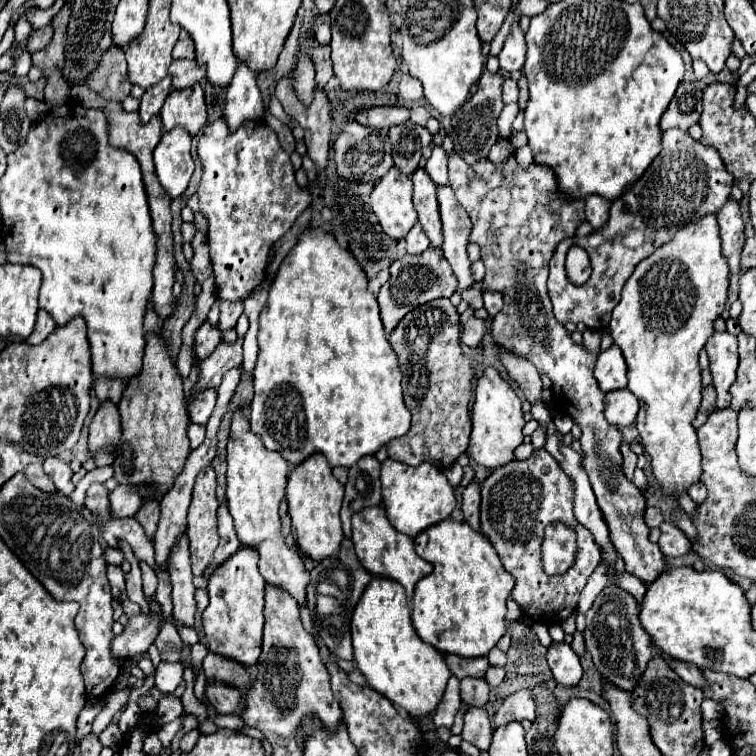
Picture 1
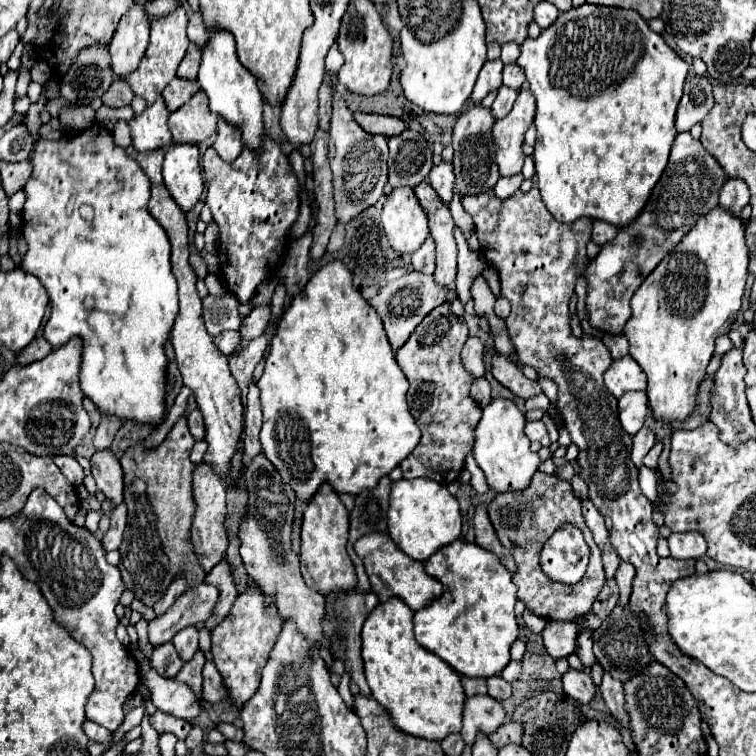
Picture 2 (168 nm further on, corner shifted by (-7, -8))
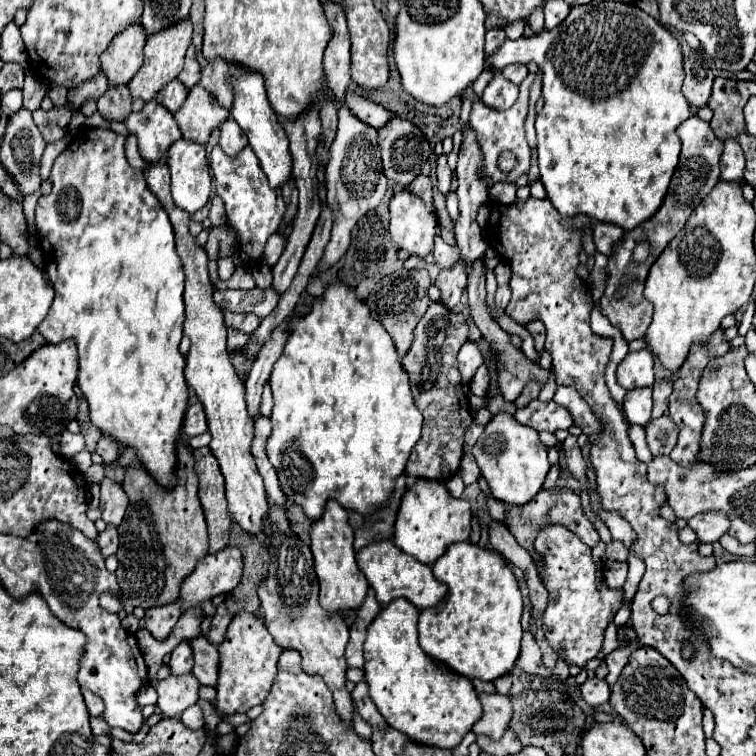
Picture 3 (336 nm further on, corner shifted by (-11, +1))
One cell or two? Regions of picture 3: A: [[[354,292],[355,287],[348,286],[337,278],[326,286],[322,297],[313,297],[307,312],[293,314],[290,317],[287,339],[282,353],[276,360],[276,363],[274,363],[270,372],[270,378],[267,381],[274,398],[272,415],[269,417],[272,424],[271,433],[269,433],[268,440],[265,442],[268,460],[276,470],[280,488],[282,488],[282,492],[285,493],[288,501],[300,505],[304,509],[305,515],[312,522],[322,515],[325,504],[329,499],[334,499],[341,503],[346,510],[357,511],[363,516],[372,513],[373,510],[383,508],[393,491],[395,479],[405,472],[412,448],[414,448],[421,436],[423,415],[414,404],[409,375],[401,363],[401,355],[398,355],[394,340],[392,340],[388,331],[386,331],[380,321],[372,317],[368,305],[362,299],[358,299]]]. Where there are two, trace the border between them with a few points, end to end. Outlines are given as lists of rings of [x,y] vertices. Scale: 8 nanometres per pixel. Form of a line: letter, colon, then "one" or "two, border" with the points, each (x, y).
A: one

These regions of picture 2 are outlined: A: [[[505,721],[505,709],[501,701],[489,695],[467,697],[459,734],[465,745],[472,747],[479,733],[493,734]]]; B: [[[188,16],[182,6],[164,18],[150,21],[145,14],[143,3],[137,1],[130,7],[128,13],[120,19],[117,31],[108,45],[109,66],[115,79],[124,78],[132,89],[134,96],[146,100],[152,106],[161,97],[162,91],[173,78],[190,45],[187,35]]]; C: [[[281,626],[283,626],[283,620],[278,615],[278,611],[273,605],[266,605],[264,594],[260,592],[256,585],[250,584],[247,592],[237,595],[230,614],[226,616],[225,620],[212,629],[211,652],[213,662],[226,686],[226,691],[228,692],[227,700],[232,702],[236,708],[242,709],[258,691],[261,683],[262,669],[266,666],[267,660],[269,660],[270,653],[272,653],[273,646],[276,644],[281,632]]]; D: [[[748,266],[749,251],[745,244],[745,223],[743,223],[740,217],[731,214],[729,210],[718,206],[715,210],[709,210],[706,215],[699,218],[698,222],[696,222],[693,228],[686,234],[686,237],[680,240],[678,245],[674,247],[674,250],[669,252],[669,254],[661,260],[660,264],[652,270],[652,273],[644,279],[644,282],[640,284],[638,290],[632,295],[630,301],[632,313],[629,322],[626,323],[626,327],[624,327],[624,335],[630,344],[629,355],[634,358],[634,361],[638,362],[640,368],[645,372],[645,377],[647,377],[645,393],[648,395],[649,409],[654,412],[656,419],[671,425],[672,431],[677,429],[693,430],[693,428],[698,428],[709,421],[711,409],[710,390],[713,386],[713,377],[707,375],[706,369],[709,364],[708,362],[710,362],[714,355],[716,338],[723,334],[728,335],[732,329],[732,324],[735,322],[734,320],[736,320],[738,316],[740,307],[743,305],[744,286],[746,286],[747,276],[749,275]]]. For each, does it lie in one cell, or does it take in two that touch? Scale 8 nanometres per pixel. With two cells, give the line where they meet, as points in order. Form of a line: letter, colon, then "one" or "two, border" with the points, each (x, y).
A: one
B: two, border (151, 21), (149, 24), (147, 47), (135, 70), (125, 78)
C: one
D: two, border (707, 375), (699, 382), (695, 392), (694, 408), (682, 420), (674, 420), (671, 424)

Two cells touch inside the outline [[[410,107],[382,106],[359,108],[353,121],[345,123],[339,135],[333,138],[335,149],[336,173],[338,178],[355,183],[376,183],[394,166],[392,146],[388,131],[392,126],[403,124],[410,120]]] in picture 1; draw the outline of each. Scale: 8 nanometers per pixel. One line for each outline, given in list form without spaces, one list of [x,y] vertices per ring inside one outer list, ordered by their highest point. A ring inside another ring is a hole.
[[[394,105],[366,109],[359,108],[353,120],[362,124],[362,126],[368,126],[368,128],[389,131],[392,126],[397,126],[410,120],[409,116],[411,116],[410,107]]]
[[[357,121],[345,123],[339,135],[333,138],[336,173],[338,178],[355,183],[376,183],[394,166],[388,131],[362,126]]]

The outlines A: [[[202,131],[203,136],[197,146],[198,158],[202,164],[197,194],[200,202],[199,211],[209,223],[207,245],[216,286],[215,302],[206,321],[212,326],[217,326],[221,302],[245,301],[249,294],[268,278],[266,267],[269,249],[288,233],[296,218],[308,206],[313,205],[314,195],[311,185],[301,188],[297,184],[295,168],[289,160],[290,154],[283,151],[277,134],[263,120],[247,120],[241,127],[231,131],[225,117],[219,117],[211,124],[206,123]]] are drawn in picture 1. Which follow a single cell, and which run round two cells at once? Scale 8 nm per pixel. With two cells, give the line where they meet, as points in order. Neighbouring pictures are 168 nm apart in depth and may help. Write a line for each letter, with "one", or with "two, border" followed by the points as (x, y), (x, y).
A: one

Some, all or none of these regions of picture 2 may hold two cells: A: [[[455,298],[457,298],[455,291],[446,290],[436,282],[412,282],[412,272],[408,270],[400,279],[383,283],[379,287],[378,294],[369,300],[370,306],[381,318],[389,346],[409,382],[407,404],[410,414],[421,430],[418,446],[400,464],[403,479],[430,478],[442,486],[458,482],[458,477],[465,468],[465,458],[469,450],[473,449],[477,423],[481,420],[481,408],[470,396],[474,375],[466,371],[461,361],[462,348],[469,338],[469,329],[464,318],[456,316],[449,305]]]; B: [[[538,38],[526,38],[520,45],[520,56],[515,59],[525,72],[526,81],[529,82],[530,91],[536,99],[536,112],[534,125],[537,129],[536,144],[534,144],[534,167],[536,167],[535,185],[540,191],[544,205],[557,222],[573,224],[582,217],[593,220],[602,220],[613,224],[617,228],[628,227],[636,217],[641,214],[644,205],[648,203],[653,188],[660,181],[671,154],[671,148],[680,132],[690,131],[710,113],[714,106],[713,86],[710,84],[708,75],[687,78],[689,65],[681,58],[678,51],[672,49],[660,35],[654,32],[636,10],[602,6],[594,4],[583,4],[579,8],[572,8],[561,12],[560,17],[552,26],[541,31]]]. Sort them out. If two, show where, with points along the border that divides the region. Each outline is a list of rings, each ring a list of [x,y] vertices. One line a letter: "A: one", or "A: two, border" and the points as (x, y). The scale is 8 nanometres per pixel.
A: two, border (448, 302), (436, 306), (413, 329), (410, 336), (395, 353)
B: two, border (687, 78), (683, 83), (682, 95), (675, 111), (674, 125), (678, 133)

